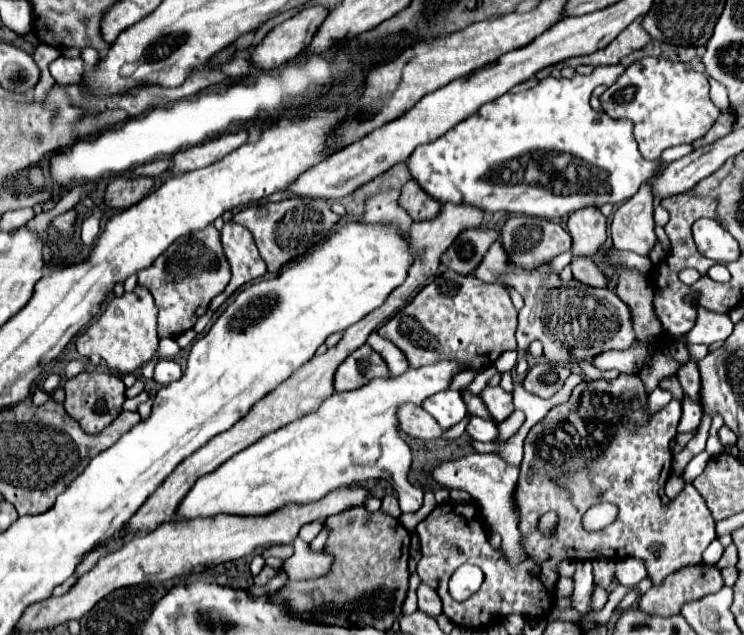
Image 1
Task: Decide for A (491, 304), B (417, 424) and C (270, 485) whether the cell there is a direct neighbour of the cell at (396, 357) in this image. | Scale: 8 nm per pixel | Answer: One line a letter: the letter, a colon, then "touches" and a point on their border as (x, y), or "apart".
A: touches (396, 346)
B: apart
C: touches (400, 375)

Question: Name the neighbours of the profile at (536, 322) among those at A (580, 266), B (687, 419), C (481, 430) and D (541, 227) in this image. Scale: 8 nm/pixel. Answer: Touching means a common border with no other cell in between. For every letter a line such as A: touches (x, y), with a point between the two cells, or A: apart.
A: touches (588, 284)
B: apart
C: apart
D: touches (517, 265)

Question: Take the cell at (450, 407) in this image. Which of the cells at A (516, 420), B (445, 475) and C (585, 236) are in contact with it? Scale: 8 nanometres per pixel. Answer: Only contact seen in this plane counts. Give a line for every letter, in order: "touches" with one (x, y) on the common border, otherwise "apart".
A: apart
B: apart
C: apart

